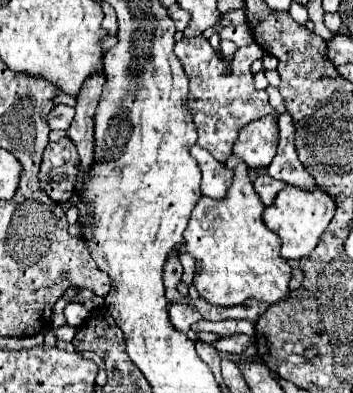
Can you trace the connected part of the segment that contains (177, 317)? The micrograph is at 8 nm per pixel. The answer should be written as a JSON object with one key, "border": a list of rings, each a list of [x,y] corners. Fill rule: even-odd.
{"border":[[[175,303],[169,307],[169,317],[171,317],[173,327],[181,333],[189,333],[191,325],[203,321],[201,313],[193,305],[181,305],[181,303]]]}

